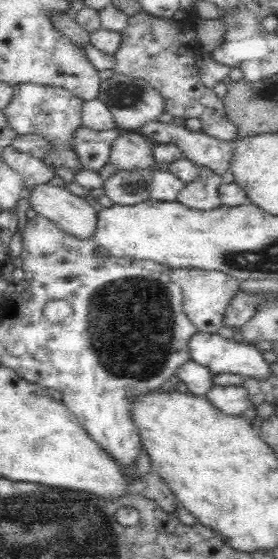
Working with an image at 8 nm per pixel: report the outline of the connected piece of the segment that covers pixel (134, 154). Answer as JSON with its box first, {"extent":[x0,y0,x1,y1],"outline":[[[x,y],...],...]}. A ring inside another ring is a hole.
{"extent":[108,131,155,169],"outline":[[[123,131],[112,144],[108,159],[118,169],[155,168],[154,143],[138,132]]]}

